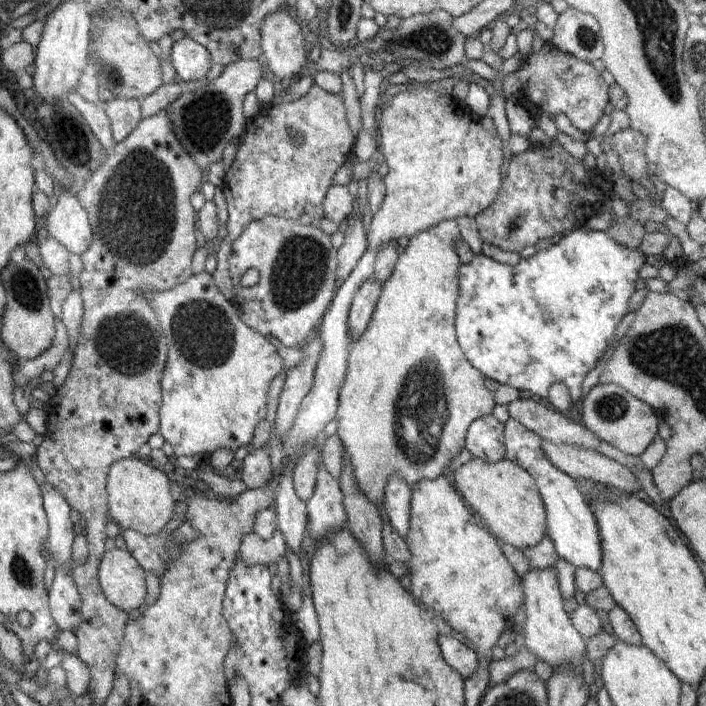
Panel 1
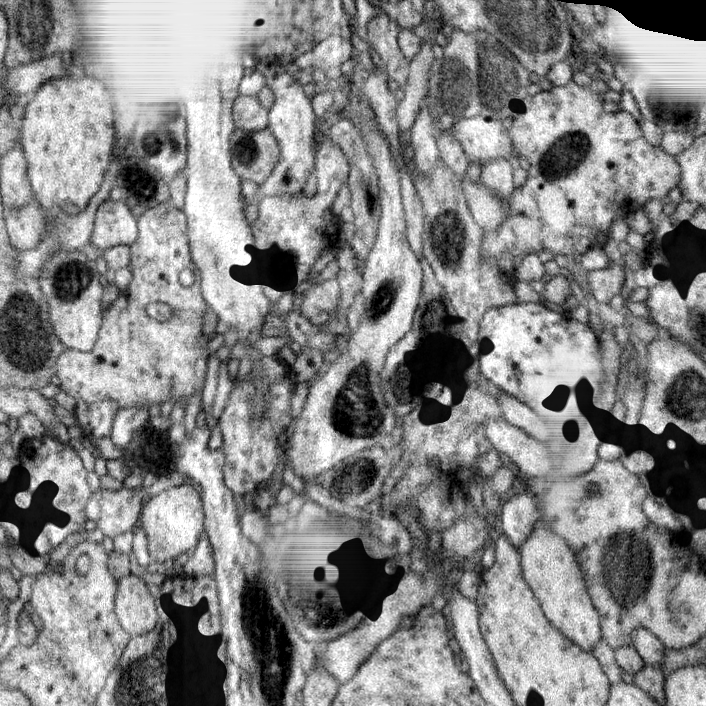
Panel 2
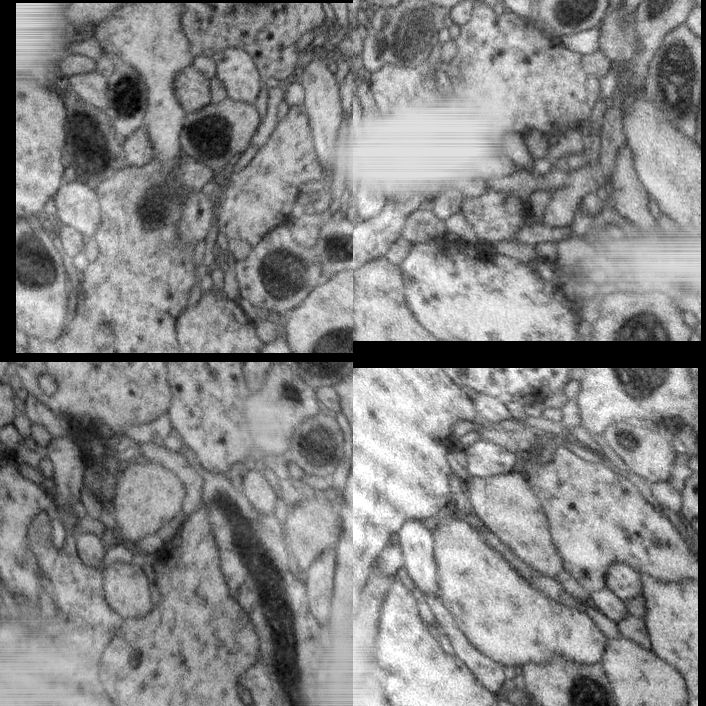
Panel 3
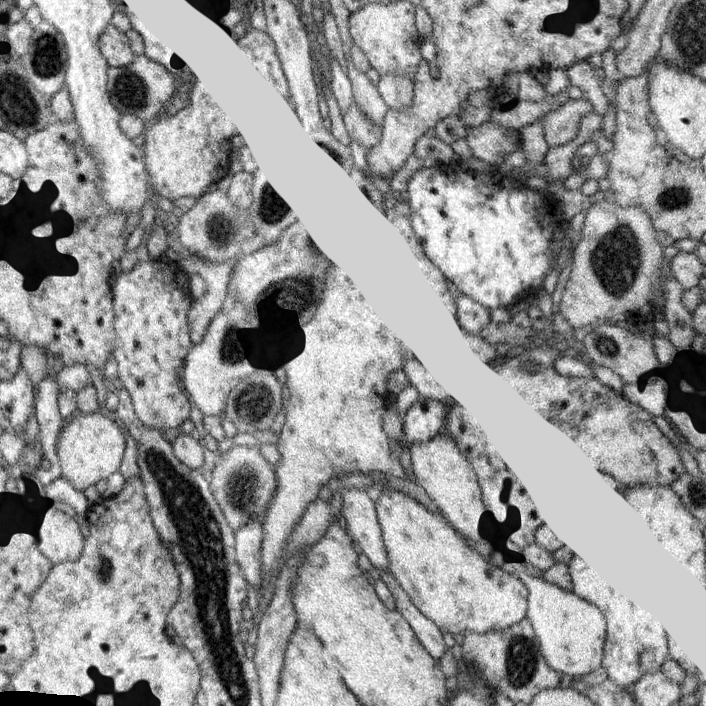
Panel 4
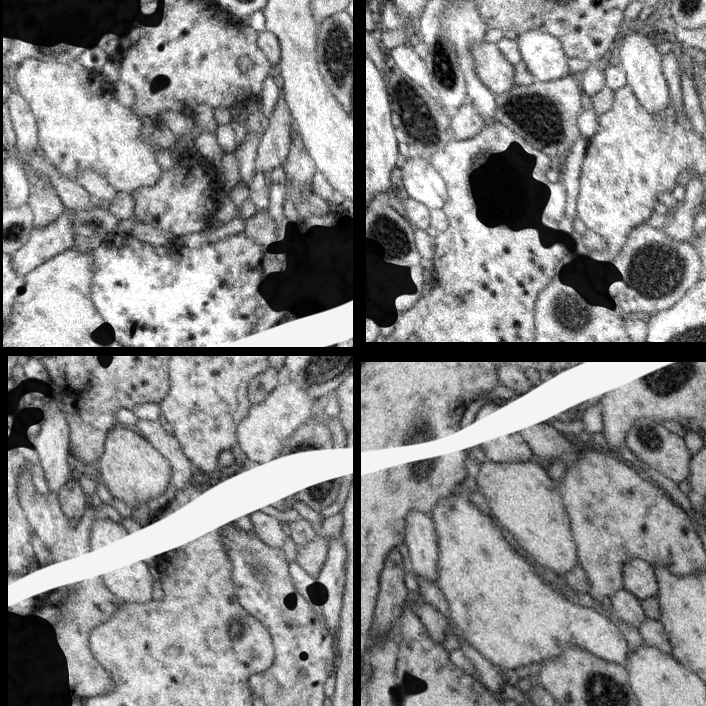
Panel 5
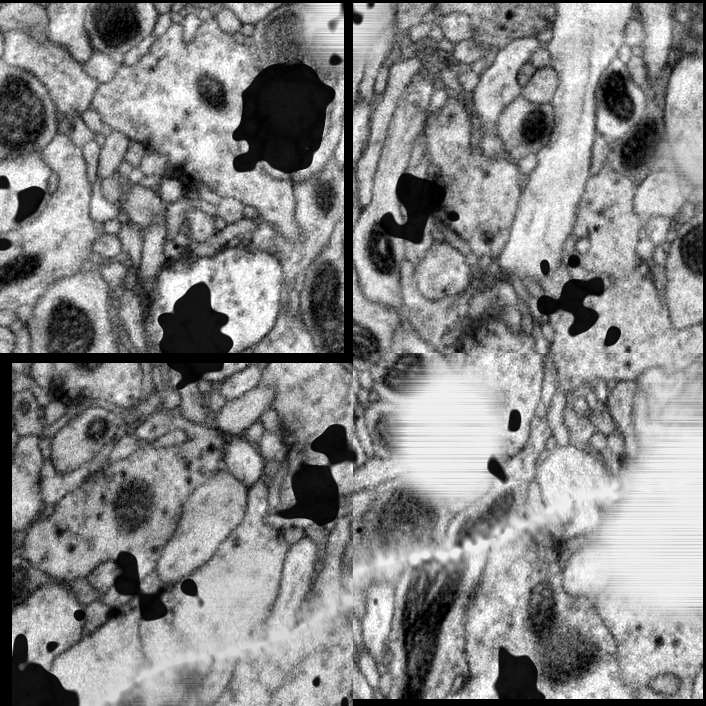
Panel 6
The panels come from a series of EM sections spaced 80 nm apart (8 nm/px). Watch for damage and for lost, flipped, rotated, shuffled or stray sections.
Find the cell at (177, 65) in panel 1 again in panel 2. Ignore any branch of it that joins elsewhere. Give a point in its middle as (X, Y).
(291, 117)

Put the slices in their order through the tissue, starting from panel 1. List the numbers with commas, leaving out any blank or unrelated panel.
1, 5, 3, 4, 6, 2

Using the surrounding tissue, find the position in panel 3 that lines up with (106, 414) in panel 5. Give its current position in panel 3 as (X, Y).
(115, 453)

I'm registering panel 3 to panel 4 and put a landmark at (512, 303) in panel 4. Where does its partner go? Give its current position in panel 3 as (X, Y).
(525, 396)

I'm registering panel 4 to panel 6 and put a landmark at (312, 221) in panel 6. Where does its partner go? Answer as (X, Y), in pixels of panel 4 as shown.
(370, 140)

